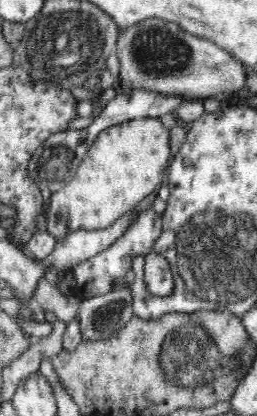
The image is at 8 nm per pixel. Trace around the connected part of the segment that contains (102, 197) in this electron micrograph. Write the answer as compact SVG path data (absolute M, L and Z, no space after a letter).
M135 118L102 130L90 144L79 168L75 170L74 180L70 185L63 186L62 190L51 194L47 232L59 240L73 231L95 231L111 227L111 224L122 218L123 214L129 213L143 198L159 190L168 175L169 160L169 129L160 122L160 118Z

